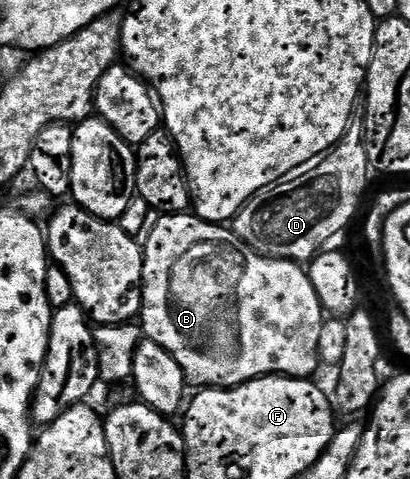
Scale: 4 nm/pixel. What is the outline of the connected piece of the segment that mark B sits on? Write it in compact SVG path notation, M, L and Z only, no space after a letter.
M187 211L184 213L167 213L157 218L158 222L150 229L150 234L144 240L144 248L142 250L142 311L140 314L140 326L143 334L149 340L160 343L160 347L164 347L164 351L168 351L172 355L172 359L176 359L176 363L180 363L180 367L184 371L187 382L194 387L205 387L207 389L233 389L236 385L243 385L249 381L255 381L258 377L272 377L281 375L283 377L301 377L303 379L313 378L314 372L320 369L320 362L318 352L320 351L320 331L322 329L322 322L324 320L324 310L320 299L316 295L316 287L312 287L312 279L309 272L299 262L296 261L281 261L275 257L265 257L256 252L252 247L245 245L242 240L236 236L233 228L227 227L225 224L212 225L209 221L202 221L193 212Z

